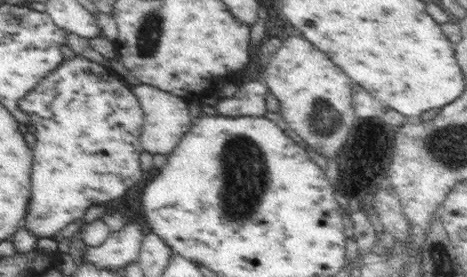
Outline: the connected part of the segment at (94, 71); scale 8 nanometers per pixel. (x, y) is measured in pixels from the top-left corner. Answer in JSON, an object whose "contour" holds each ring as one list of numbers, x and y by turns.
{"contour":[[79,54,64,60,20,101,20,109,24,109,36,133,36,147,32,149,32,195,22,223,36,238,54,238,68,224,83,219,90,206,122,197,142,179,140,154,143,149,139,137,143,111,132,90,106,66]]}

